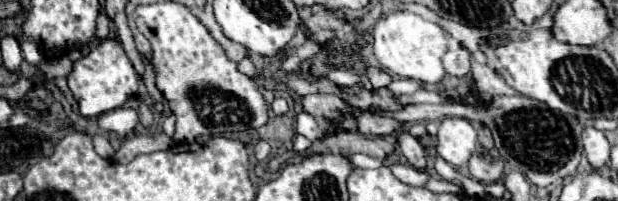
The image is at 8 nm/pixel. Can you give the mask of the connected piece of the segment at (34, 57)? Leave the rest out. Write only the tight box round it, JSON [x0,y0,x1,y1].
[21,40,42,65]

